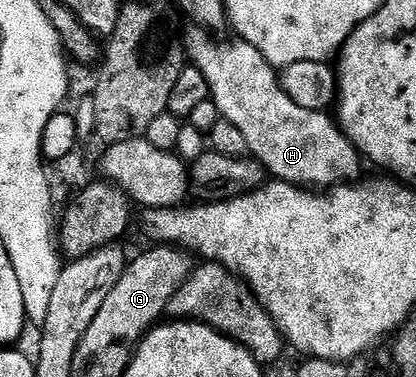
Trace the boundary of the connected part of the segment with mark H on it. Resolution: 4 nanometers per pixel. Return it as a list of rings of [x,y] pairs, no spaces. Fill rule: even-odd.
[[[193,30],[193,33],[188,37],[184,37],[183,43],[185,45],[185,51],[187,53],[187,60],[192,67],[196,68],[198,72],[201,73],[202,80],[205,81],[205,85],[209,88],[209,94],[213,101],[213,104],[217,108],[217,115],[220,119],[231,122],[231,126],[235,126],[235,130],[239,130],[239,134],[243,134],[243,138],[247,138],[247,146],[249,147],[249,156],[256,160],[257,163],[262,164],[265,168],[266,173],[274,181],[280,182],[282,184],[291,184],[295,188],[302,190],[329,190],[332,184],[345,184],[341,186],[349,186],[352,180],[357,180],[361,176],[361,164],[363,165],[363,157],[360,152],[358,152],[355,145],[348,138],[345,137],[344,132],[341,131],[340,127],[335,123],[334,117],[332,120],[332,115],[326,114],[324,112],[308,112],[300,108],[295,102],[291,102],[289,95],[283,90],[281,85],[281,77],[279,75],[278,69],[271,67],[265,58],[259,54],[259,50],[255,50],[250,44],[244,42],[236,42],[237,44],[231,46],[229,44],[217,45],[215,41],[209,40],[213,39],[210,33],[205,30]]]

